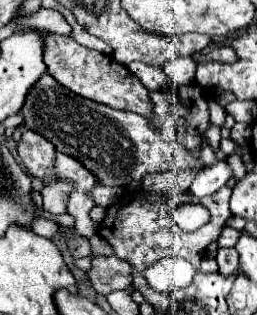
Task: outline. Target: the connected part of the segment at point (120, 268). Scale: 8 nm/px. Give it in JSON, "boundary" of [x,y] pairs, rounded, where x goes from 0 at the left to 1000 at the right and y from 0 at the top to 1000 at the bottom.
{"boundary":[[[362,813],[362,838],[339,870],[354,883],[362,914],[385,933],[424,933],[440,921],[502,914],[518,902],[510,838],[455,813],[424,813],[424,819]]]}

